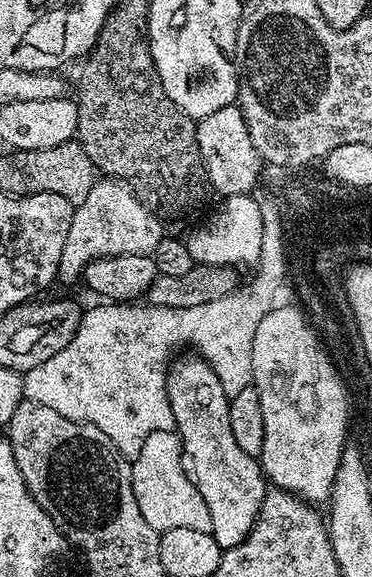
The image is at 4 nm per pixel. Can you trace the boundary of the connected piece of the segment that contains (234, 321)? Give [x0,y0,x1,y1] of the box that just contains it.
[23,231,289,458]

